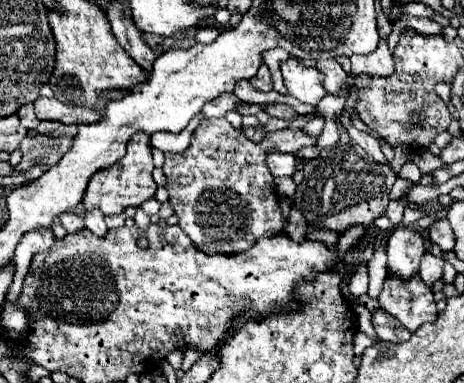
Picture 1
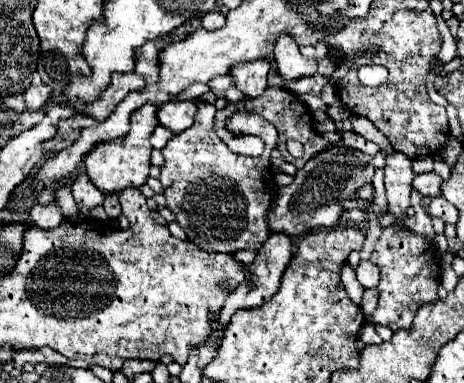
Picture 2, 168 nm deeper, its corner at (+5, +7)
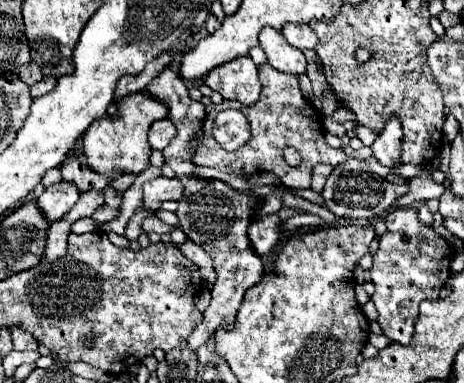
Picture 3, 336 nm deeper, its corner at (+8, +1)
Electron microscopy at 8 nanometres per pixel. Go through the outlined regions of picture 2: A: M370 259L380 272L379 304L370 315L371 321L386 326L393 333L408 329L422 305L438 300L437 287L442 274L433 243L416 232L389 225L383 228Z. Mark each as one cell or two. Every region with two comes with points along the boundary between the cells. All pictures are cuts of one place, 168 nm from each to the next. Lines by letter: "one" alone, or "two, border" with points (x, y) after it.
A: one

